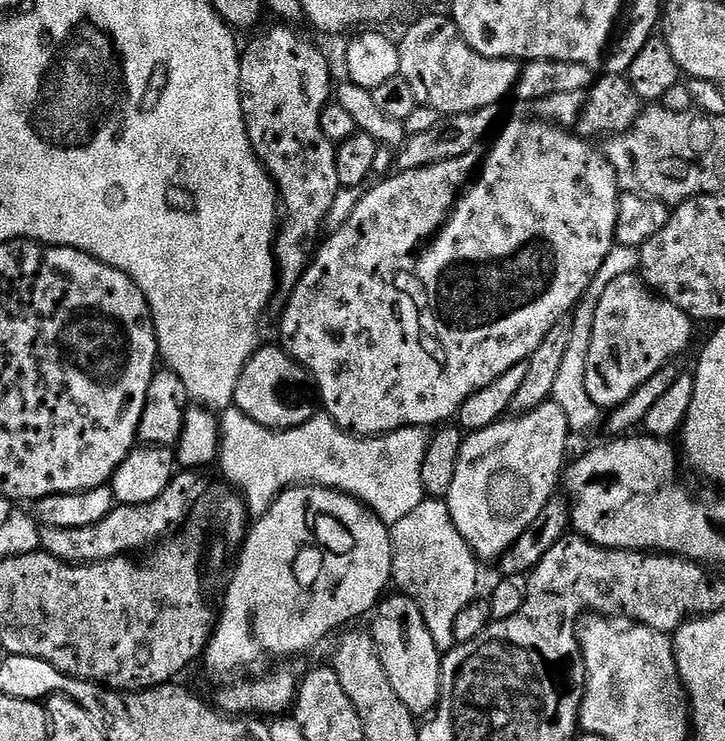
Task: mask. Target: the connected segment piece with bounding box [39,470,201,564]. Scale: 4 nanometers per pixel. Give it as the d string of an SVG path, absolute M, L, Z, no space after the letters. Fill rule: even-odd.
M180 470L173 475L172 485L154 502L141 504L121 504L113 507L102 522L94 526L78 526L74 530L57 528L40 529L39 551L50 554L67 564L97 564L103 560L113 560L115 556L136 554L139 548L151 549L161 543L188 516L192 495L200 488L201 473L196 470Z

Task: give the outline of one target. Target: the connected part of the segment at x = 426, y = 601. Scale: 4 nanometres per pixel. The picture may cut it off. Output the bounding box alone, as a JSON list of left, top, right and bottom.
[391,498,480,654]

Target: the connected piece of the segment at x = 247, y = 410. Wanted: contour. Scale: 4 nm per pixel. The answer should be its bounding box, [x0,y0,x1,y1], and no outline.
[235,346,318,428]

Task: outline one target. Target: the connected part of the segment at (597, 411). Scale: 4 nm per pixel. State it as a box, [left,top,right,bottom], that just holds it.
[552,245,640,433]

